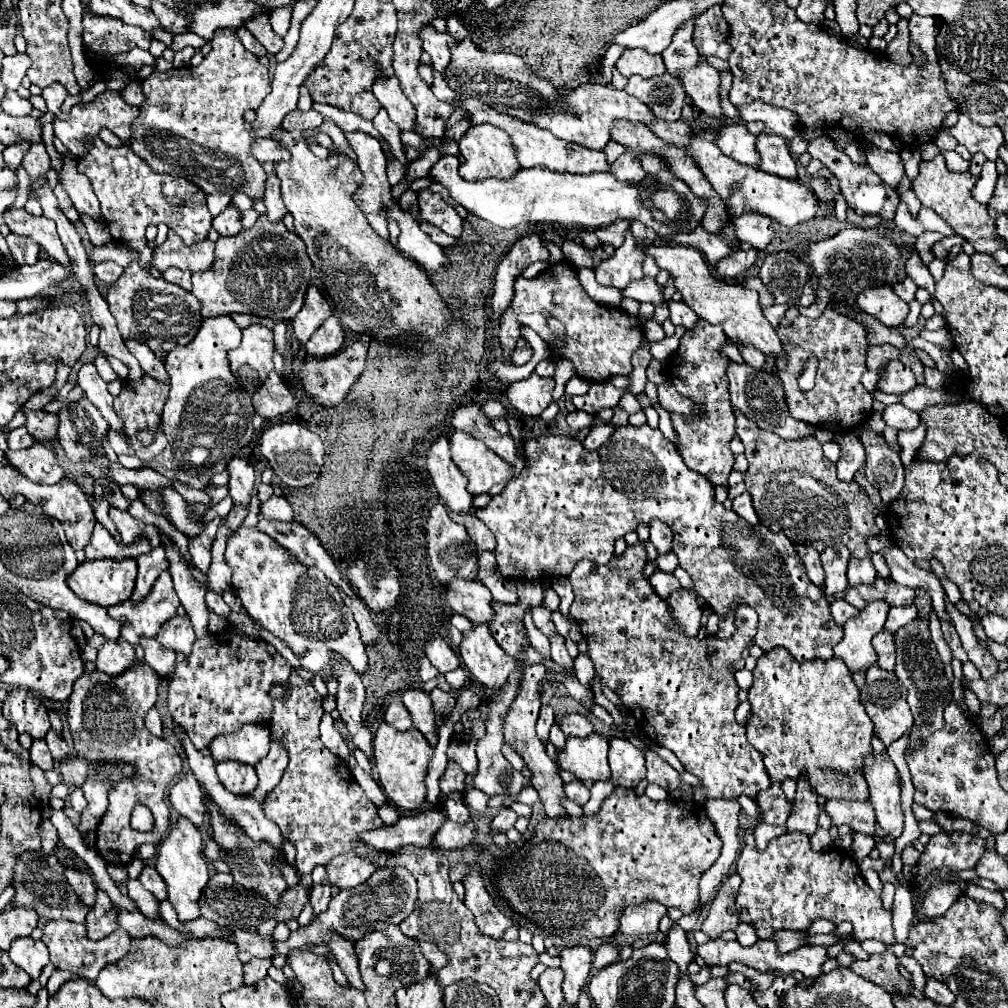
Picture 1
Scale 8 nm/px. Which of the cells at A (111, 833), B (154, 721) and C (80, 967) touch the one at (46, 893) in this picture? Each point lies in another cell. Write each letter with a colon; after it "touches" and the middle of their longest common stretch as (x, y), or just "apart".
A: apart
B: apart
C: touches (66, 919)

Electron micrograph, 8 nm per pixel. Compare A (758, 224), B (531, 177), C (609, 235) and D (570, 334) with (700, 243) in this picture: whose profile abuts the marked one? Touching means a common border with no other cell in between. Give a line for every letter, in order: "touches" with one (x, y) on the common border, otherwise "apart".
A: touches (734, 229)
B: touches (679, 231)
C: apart
D: apart

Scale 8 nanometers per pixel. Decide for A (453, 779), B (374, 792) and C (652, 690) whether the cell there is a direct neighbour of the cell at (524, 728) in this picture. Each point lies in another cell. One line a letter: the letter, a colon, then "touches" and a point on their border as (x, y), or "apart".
A: apart
B: apart
C: apart

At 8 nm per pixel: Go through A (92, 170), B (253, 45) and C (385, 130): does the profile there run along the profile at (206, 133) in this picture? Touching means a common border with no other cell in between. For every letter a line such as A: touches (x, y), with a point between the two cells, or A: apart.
A: touches (167, 173)
B: touches (244, 46)
C: apart

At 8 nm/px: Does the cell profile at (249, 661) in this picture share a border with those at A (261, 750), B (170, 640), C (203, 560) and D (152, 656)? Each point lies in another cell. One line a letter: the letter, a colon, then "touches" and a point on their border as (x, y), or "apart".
A: touches (236, 730)
B: touches (189, 651)
C: apart
D: touches (174, 666)

